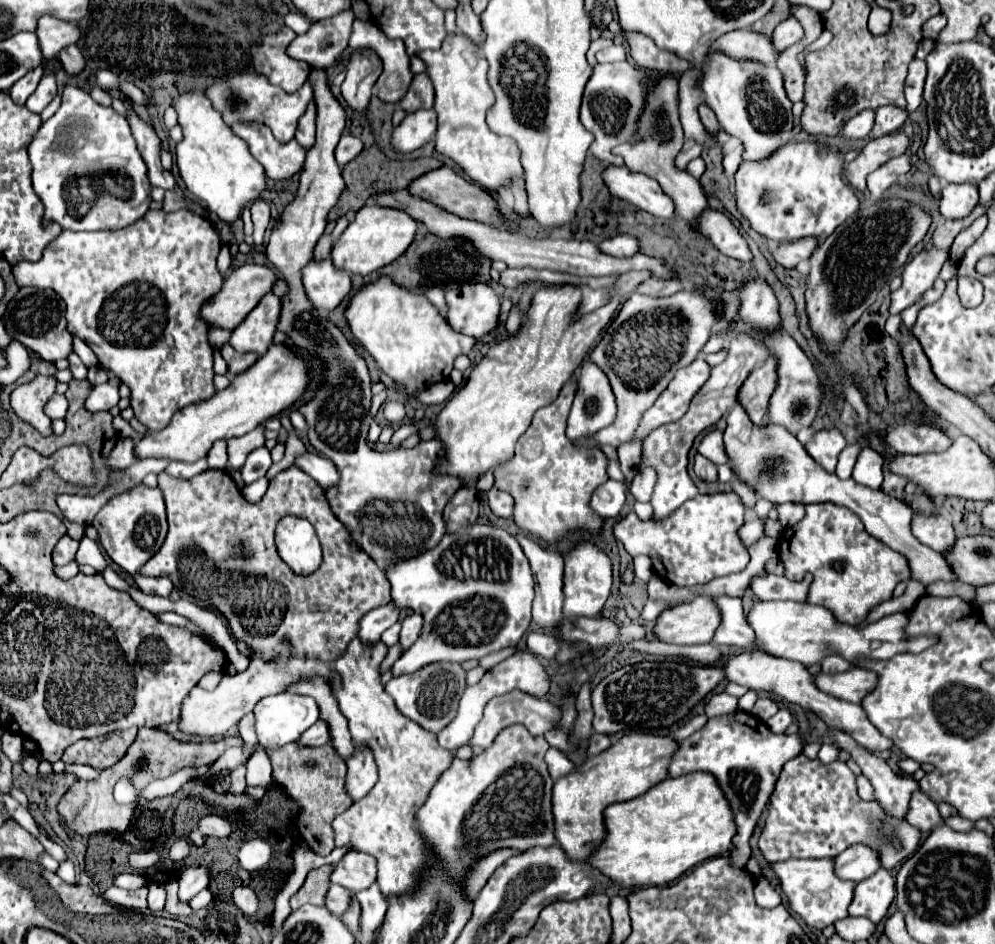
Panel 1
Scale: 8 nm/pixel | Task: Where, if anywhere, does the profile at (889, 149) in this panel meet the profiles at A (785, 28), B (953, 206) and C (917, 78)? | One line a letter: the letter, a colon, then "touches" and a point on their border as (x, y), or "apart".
A: apart
B: apart
C: apart

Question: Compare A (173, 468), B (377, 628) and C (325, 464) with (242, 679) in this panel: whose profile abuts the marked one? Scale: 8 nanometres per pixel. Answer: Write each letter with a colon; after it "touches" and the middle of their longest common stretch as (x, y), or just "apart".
A: touches (182, 477)
B: touches (359, 625)
C: touches (311, 477)

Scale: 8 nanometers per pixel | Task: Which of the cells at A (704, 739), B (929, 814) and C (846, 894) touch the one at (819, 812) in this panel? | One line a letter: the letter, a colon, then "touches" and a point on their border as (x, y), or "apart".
A: touches (779, 776)
B: touches (915, 827)
C: touches (802, 858)

